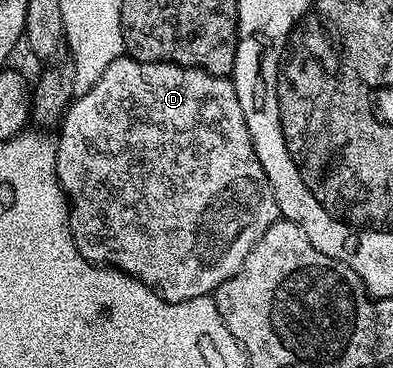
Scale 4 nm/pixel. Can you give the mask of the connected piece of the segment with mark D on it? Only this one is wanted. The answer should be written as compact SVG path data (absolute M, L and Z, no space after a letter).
M123 54L115 58L102 77L70 105L58 134L56 174L58 185L65 192L70 206L70 229L76 250L80 250L88 262L118 268L136 277L168 302L184 302L213 294L224 281L238 273L240 266L244 266L244 258L248 258L252 246L256 246L264 230L268 230L268 226L280 218L274 188L268 182L268 174L264 174L264 166L260 166L260 158L256 158L244 110L240 110L240 98L236 98L233 79L213 76L202 68L187 68L185 64L140 62Z

